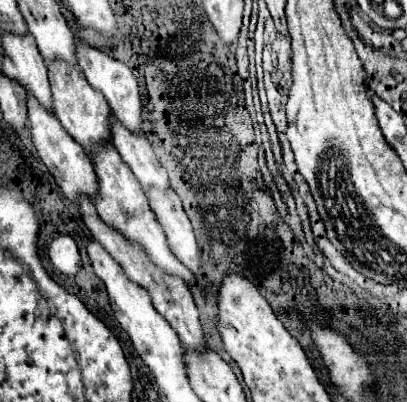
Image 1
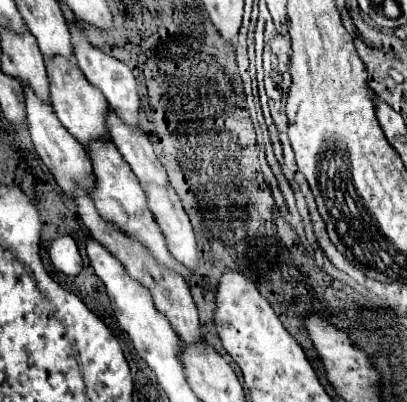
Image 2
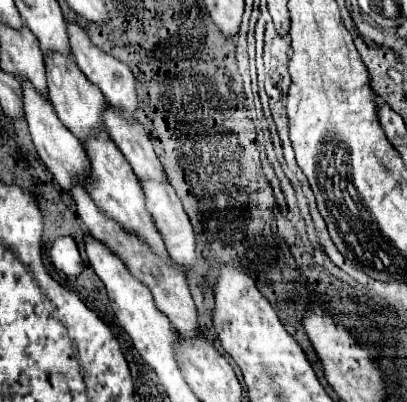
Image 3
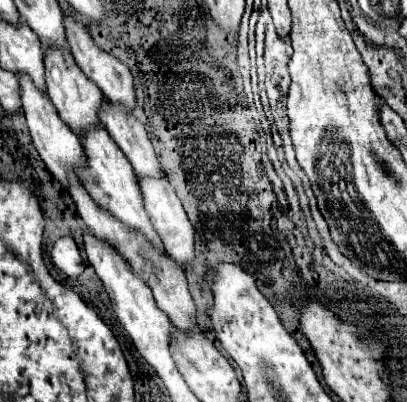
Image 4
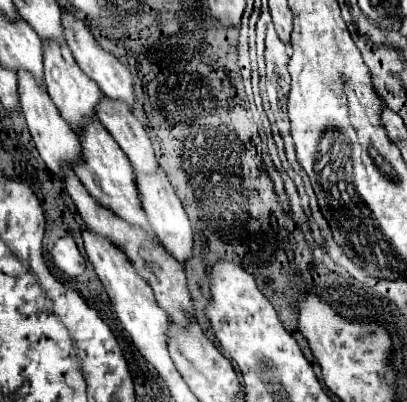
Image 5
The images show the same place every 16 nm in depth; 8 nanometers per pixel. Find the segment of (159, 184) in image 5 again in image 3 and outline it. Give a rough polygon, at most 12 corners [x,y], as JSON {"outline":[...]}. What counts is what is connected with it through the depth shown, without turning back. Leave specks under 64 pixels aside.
{"outline":[[146,182],[146,208],[170,256],[194,268],[194,230],[168,182]]}

